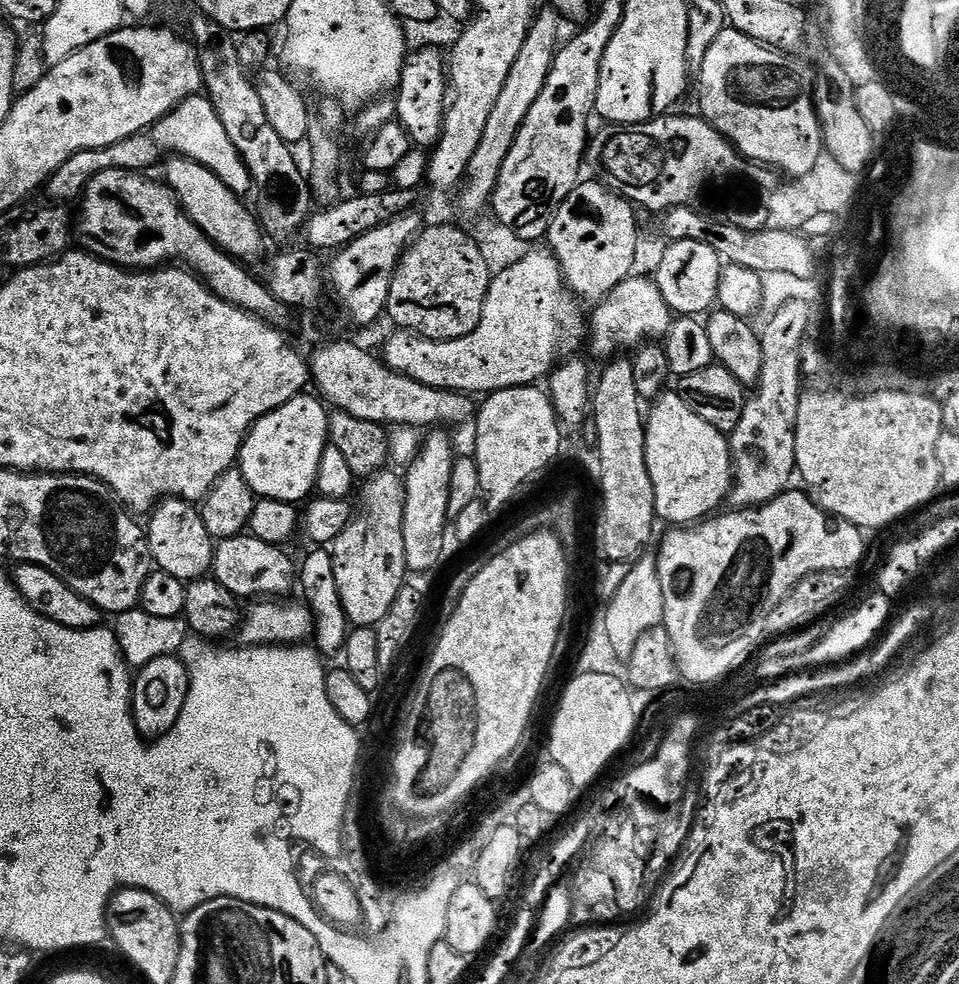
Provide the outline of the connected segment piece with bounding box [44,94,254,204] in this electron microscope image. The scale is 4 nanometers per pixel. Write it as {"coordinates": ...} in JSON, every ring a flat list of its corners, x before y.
{"coordinates":[[197,94,184,99,175,110,164,116,149,132,123,139,114,146,96,148,94,151,82,151,68,159,48,180,44,188,45,193,48,192,47,197,51,201,70,204,70,201,77,201,83,195,88,184,98,174,112,169,146,170,144,168,159,160,162,152,172,152,168,154,184,156,188,160,206,166,236,195,244,196,249,189,253,189,254,183,246,164,224,129,219,114,215,112,213,104,205,95]]}

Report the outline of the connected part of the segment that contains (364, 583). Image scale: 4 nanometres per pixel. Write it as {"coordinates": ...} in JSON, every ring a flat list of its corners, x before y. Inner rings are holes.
{"coordinates":[[392,470,377,472,374,476,369,476,363,481,360,492,360,508,353,515,352,521,346,526,346,530,342,530,342,534,338,534,338,538,332,541,330,551,332,553,332,561,334,562,334,578,338,581,338,594,342,598,342,606,348,615,349,625,358,628,375,628,377,624,382,622,382,618,386,618,386,614,390,614,390,606,394,606,394,598,398,598,398,594,406,587,404,576,409,575,408,563,406,562,406,542,402,542,402,518,404,517,404,482,398,475,395,476]]}

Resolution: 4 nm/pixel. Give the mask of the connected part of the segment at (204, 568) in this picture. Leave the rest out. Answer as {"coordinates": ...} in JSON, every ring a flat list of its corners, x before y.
{"coordinates":[[186,500,160,501,151,513,152,521,146,524,148,549,152,551,152,563,159,571,174,574,185,582,205,579,212,572,212,559,216,556,216,544,206,534,206,522,202,522,200,508]]}

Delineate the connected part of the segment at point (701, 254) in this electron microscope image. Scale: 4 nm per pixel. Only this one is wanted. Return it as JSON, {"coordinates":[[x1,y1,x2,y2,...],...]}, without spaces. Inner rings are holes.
{"coordinates":[[672,242,667,245,664,257,656,268,654,279,660,286,662,298,669,308,680,316,701,317,718,304,718,282,724,269,720,256,704,242]]}

